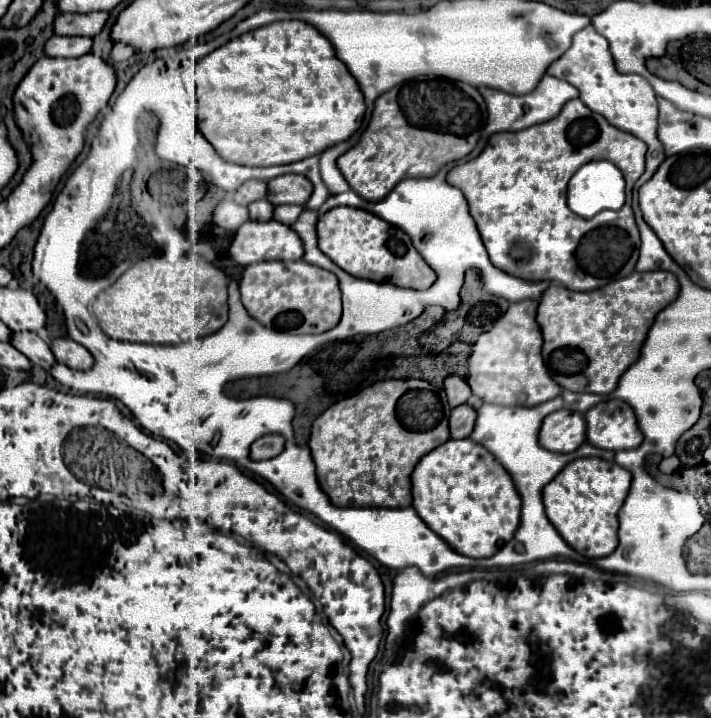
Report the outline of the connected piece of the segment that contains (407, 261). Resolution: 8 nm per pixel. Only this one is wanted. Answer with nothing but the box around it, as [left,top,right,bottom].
[318,206,436,290]

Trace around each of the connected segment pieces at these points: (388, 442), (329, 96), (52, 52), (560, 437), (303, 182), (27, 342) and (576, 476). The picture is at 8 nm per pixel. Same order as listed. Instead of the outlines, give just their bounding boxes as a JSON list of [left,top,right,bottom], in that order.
[[308,380,450,508],[194,20,366,166],[46,36,94,58],[540,408,586,452],[268,174,312,206],[12,332,56,370],[544,458,632,558]]

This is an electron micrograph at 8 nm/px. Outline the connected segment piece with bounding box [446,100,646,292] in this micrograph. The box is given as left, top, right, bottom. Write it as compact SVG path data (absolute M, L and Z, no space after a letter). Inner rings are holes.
M570 100L564 104L562 112L548 122L530 126L522 132L500 132L498 136L492 136L480 156L452 168L446 180L448 184L464 192L470 206L470 214L478 224L478 232L484 240L484 246L494 266L524 280L550 281L568 286L570 290L586 292L586 290L602 288L604 284L616 280L616 276L624 278L634 272L640 250L640 234L630 204L624 204L618 212L604 210L590 220L576 216L566 204L566 184L580 166L592 160L608 160L612 164L618 164L618 168L624 174L624 180L628 182L628 192L630 192L632 184L644 172L644 154L646 154L646 144L642 140L638 140L636 136L624 130L614 128L612 124L606 122L604 116L592 112L584 102ZM514 248L526 248L530 256L526 260L514 260L512 256Z

